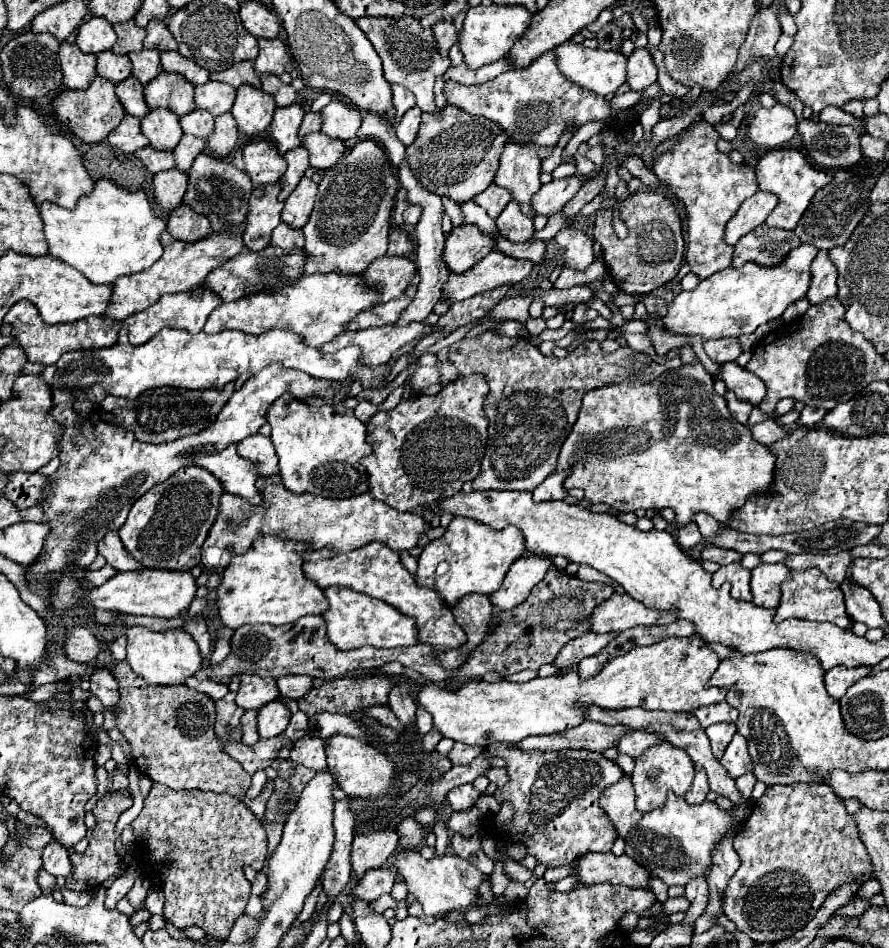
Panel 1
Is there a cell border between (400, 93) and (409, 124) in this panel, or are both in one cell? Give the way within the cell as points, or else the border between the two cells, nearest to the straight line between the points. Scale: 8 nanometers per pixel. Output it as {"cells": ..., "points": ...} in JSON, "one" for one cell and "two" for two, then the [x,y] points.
{"cells":"two","points":[[395,126],[399,124],[401,117],[403,117],[403,115],[407,111],[416,109]]}

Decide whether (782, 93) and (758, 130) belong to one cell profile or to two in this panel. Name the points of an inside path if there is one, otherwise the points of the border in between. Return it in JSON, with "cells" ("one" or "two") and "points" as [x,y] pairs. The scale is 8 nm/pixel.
{"cells":"two","points":[[777,102],[783,103],[784,105],[789,105],[789,107],[793,109],[793,112],[795,113],[795,116],[797,117],[798,121]]}

